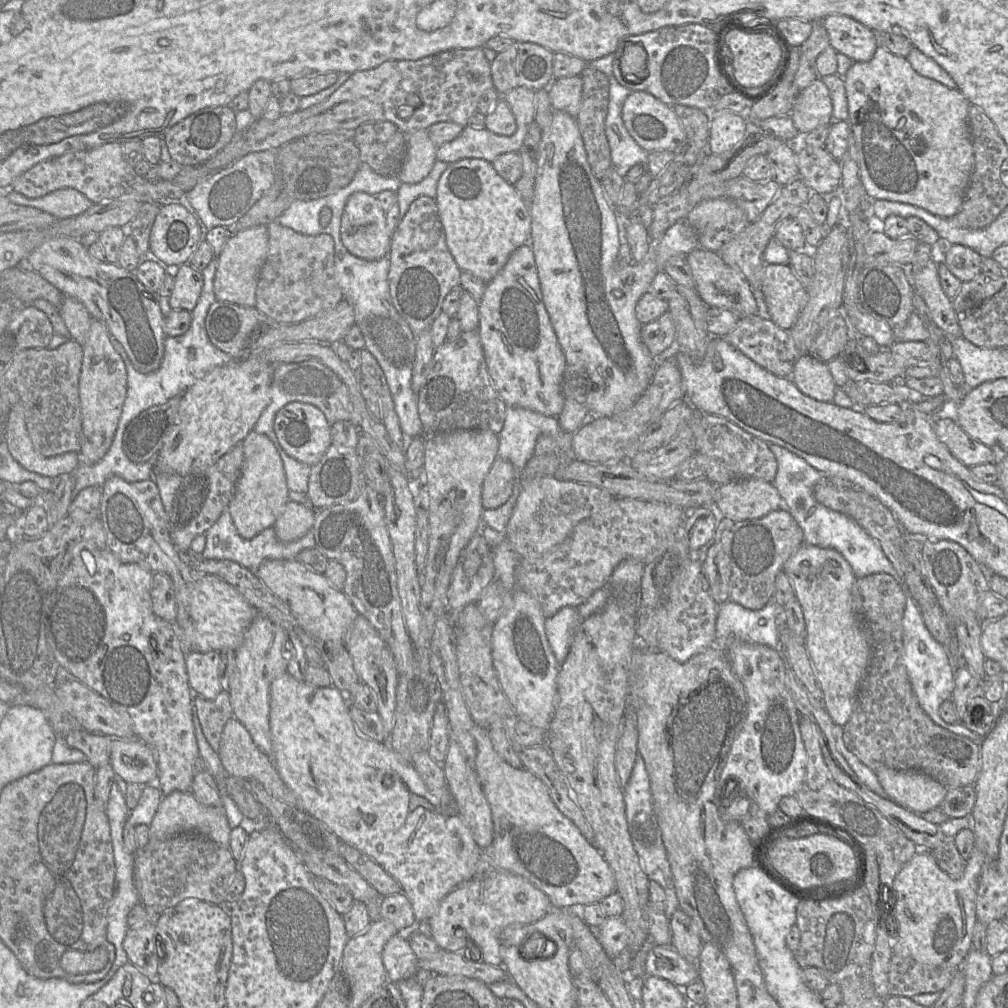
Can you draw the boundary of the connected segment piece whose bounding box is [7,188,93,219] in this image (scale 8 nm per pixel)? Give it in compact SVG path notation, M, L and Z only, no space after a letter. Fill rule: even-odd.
M73 188L58 189L39 198L28 198L11 190L7 197L15 204L37 208L58 219L80 215L93 205L84 194Z

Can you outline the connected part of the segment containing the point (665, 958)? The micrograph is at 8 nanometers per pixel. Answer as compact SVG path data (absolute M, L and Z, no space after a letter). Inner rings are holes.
M670 945L652 947L647 954L645 974L665 979L682 990L699 979L696 963L686 960Z

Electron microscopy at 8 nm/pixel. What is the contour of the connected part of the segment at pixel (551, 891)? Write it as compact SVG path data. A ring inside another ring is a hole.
M475 724L473 736L477 747L475 770L491 808L494 830L491 845L481 851L476 874L491 868L520 875L545 893L552 908L559 910L600 903L616 891L614 874L609 864L579 828L556 807L547 786L528 770L513 768L504 761L494 750L487 727Z

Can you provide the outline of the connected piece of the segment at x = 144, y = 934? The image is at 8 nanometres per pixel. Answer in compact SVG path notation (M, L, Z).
M153 921L137 929L129 929L123 940L123 948L129 962L148 978L157 980L158 966L163 960L163 948L157 937Z

